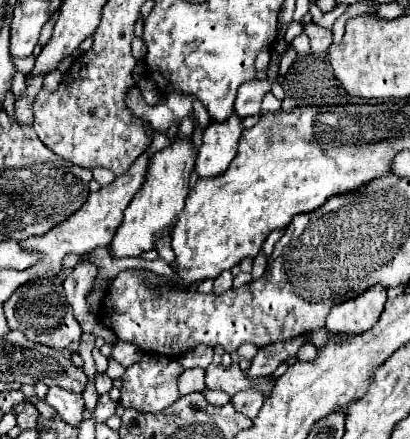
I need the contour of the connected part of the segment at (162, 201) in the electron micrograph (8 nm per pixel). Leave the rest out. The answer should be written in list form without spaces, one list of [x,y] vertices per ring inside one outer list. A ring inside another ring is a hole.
[[[174,139],[170,147],[158,151],[158,155],[150,157],[148,177],[142,185],[142,191],[134,195],[130,205],[124,211],[124,219],[118,225],[112,243],[108,247],[112,259],[124,259],[124,257],[140,257],[148,249],[154,249],[158,237],[168,233],[172,225],[178,221],[178,213],[184,207],[184,199],[188,195],[188,177],[194,169],[196,151],[192,149],[192,141]]]

